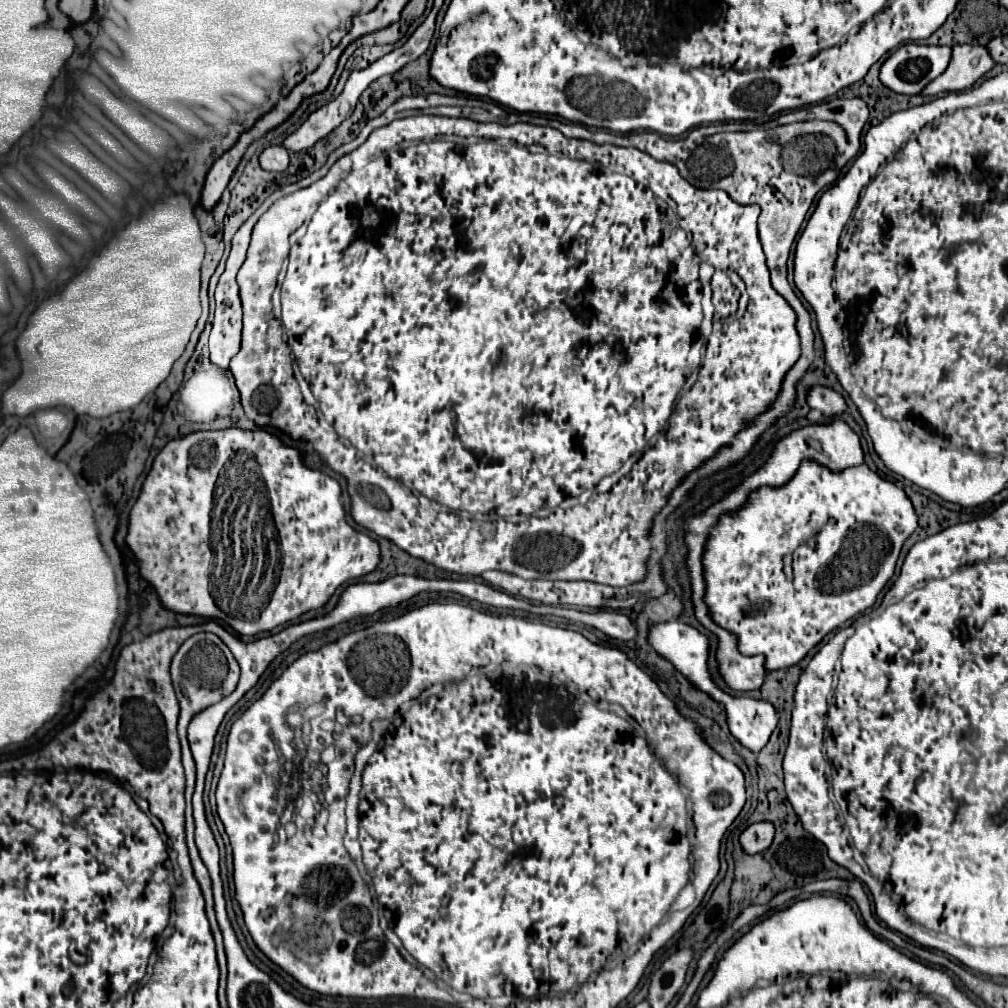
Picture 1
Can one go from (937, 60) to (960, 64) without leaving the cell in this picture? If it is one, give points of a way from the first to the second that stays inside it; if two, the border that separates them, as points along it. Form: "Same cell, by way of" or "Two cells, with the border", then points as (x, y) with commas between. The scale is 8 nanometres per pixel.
Two cells, with the border (922, 95), (922, 92), (935, 79), (938, 79), (938, 76), (941, 76), (948, 69), (951, 60), (952, 47)

